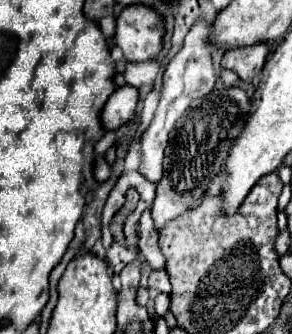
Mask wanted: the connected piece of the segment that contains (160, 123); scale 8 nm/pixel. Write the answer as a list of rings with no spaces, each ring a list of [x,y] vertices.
[[[196,22],[192,26],[192,30],[188,32],[182,50],[166,66],[164,86],[162,86],[162,98],[160,98],[158,110],[154,114],[154,120],[152,120],[150,128],[146,130],[146,134],[142,134],[142,140],[140,140],[142,160],[140,160],[138,170],[142,172],[142,176],[146,176],[146,180],[150,180],[154,184],[158,184],[158,180],[162,180],[162,158],[164,158],[164,148],[168,144],[168,132],[174,128],[176,120],[184,114],[184,110],[190,106],[190,102],[194,98],[208,96],[214,90],[216,76],[214,76],[212,52],[210,52],[212,46],[206,40],[210,32],[212,32],[212,26],[210,24]]]

